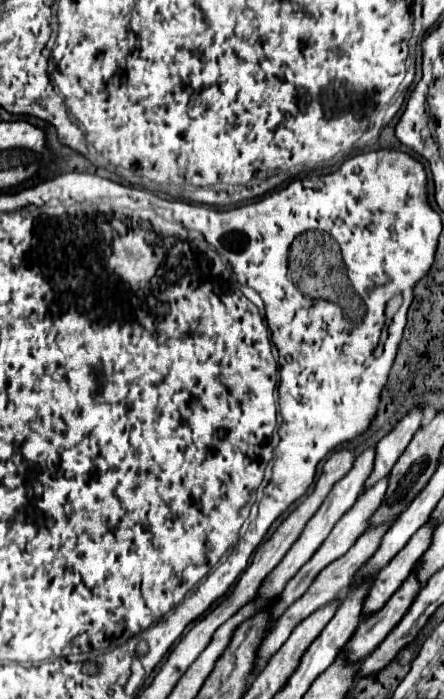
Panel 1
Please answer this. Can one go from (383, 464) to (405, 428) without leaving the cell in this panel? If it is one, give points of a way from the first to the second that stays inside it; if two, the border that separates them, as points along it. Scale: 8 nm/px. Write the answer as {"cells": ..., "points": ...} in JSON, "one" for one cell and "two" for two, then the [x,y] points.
{"cells":"one","points":[[379,462]]}

